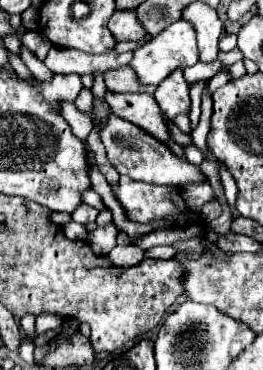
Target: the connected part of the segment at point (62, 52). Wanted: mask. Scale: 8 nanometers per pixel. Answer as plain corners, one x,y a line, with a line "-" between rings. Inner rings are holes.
52,46
44,64
54,72
54,74
92,74
92,72
102,72
108,68
118,68
122,64
130,62
132,52
117,54
114,51
106,52
102,56
88,56
86,52
70,50
70,48
60,48

